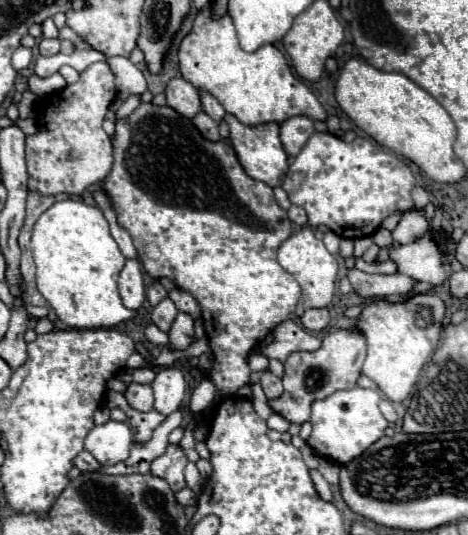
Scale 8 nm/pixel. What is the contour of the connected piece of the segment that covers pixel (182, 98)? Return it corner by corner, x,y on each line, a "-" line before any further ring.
181,77
169,81
165,95
167,95
167,105
187,119
193,119
201,111
201,101
199,101
197,89

